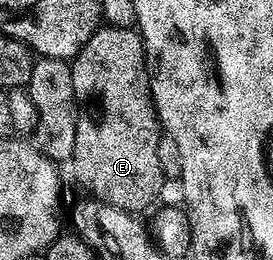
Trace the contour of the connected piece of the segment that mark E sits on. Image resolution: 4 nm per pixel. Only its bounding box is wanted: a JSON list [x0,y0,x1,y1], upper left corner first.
[69,24,165,215]

